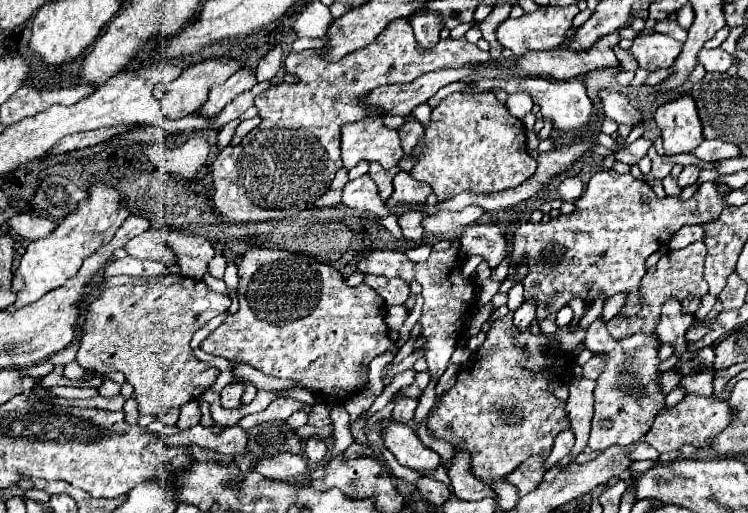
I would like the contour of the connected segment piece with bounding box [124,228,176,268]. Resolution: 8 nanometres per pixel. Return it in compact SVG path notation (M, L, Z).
M148 228L140 236L128 240L128 244L124 248L132 258L142 258L142 260L152 258L152 260L162 262L166 268L170 268L176 264L176 256L174 256L174 250L168 248L168 244L164 244L164 242L166 240L164 240L162 230Z

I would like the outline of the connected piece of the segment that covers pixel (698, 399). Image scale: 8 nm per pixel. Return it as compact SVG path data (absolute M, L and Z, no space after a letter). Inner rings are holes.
M688 394L680 404L676 404L670 410L664 410L656 416L650 432L646 434L646 442L656 448L658 452L670 452L680 450L684 444L692 444L696 448L706 446L706 440L710 436L716 436L720 430L728 426L728 420L732 418L732 410L728 408L726 400L718 400L714 396L696 396Z

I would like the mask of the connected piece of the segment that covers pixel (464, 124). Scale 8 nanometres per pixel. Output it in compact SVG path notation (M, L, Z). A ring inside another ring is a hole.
M454 92L446 96L432 110L432 124L426 128L424 142L422 154L410 174L420 182L428 182L438 202L464 190L472 194L492 194L518 188L538 166L528 154L522 122L514 118L492 92L480 92L476 96Z

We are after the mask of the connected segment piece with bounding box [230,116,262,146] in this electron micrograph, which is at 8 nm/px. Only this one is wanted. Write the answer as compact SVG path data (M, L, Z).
M260 116L250 118L250 120L242 120L242 122L240 122L240 126L236 128L236 134L234 134L234 138L232 138L232 142L230 142L230 144L234 144L234 146L236 146L236 144L240 144L240 140L242 140L242 138L252 130L252 128L256 128L260 122L262 122L262 118L260 118Z

